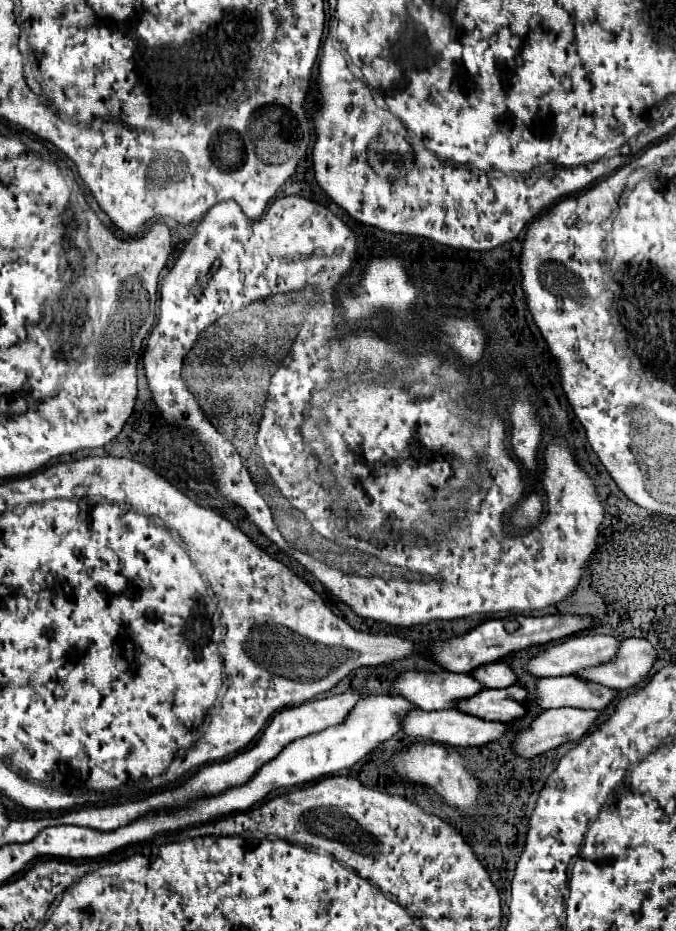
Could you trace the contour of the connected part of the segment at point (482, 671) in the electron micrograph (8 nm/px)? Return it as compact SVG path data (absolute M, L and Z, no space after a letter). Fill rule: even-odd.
M492 662L492 664L478 666L476 670L472 670L472 674L474 674L476 680L480 680L482 684L484 684L484 682L498 684L498 686L488 684L486 688L508 688L510 684L516 684L516 682L518 682L516 672L514 672L514 670L510 668L510 664L506 664L506 662Z

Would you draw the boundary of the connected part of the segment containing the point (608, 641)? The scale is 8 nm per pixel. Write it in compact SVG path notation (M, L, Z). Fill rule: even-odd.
M580 634L580 636L570 636L566 642L556 644L544 652L540 652L536 658L532 658L528 662L528 672L532 672L534 676L546 678L546 676L572 676L576 672L582 672L586 668L592 666L600 666L600 664L608 664L612 660L616 660L618 654L618 638L614 636L604 636L604 634Z

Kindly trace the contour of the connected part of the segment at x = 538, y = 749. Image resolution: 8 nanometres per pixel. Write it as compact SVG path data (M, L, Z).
M580 708L546 710L532 722L528 730L516 734L516 752L524 758L532 758L546 750L558 748L560 744L580 740L590 730L590 726L600 718L600 714L600 710Z

